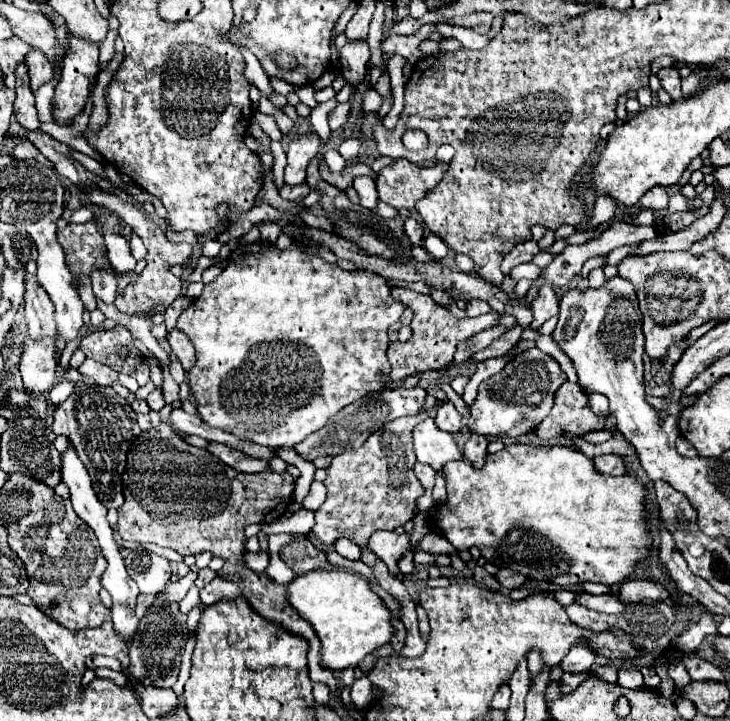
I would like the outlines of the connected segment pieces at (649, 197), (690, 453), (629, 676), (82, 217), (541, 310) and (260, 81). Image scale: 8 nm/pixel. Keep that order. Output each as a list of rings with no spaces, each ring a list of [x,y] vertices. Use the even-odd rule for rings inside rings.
[[[652,188],[650,192],[646,192],[646,196],[642,196],[638,206],[650,210],[664,210],[668,208],[668,192],[664,188]]]
[[[680,436],[680,438],[676,440],[676,448],[678,448],[678,452],[680,452],[682,456],[686,456],[686,458],[694,458],[694,456],[698,456],[696,448],[694,448],[684,436]]]
[[[620,668],[616,682],[618,682],[618,686],[630,688],[630,690],[638,690],[638,688],[644,686],[642,684],[642,674],[638,670],[634,670],[634,668]]]
[[[82,206],[80,210],[64,210],[64,214],[62,214],[62,218],[66,220],[66,222],[74,222],[74,224],[82,224],[82,222],[88,222],[88,220],[92,220],[92,208],[90,206]]]
[[[546,284],[546,288],[542,288],[542,292],[538,292],[538,296],[534,298],[534,302],[530,302],[530,308],[534,312],[532,328],[536,330],[548,318],[558,316],[558,296],[556,296],[556,290],[550,288],[550,284]]]
[[[242,48],[242,56],[244,56],[244,60],[246,60],[246,76],[250,78],[250,82],[262,92],[264,98],[270,98],[272,92],[274,92],[274,88],[270,86],[270,80],[268,80],[268,76],[264,74],[260,62],[256,60],[256,56],[252,56],[252,52],[250,52],[248,48]]]

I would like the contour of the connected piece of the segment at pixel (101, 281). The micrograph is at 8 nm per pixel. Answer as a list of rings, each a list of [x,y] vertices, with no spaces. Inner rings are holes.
[[[94,272],[92,276],[94,296],[104,300],[106,304],[112,304],[116,298],[116,276],[110,272]]]

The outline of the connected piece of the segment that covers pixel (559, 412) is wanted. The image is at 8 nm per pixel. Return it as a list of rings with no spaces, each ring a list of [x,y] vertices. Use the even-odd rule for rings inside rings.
[[[566,382],[558,388],[550,414],[540,422],[538,436],[558,438],[558,434],[564,430],[572,432],[574,436],[582,436],[602,430],[604,424],[606,416],[596,416],[592,412],[588,404],[588,394],[582,390],[582,386]]]

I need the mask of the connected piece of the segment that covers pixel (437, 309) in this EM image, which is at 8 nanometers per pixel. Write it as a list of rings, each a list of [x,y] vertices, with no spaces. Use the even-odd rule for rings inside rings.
[[[420,296],[418,308],[414,310],[414,322],[410,324],[414,330],[414,336],[410,338],[410,342],[392,342],[388,348],[388,358],[390,358],[390,366],[392,366],[390,378],[404,380],[412,374],[422,374],[426,370],[444,368],[452,360],[458,342],[462,342],[482,330],[494,328],[498,324],[498,320],[500,320],[500,314],[496,314],[496,312],[488,312],[478,318],[468,318],[468,316],[456,318],[448,308],[442,308],[430,296]]]

